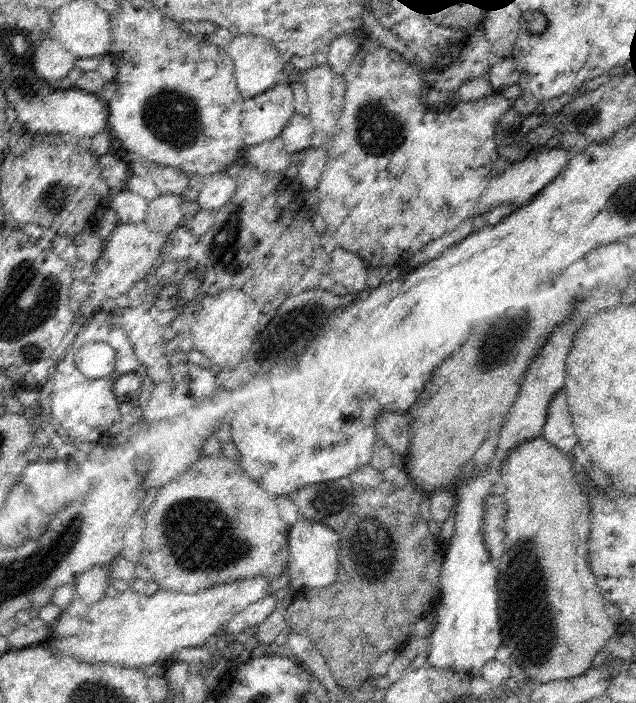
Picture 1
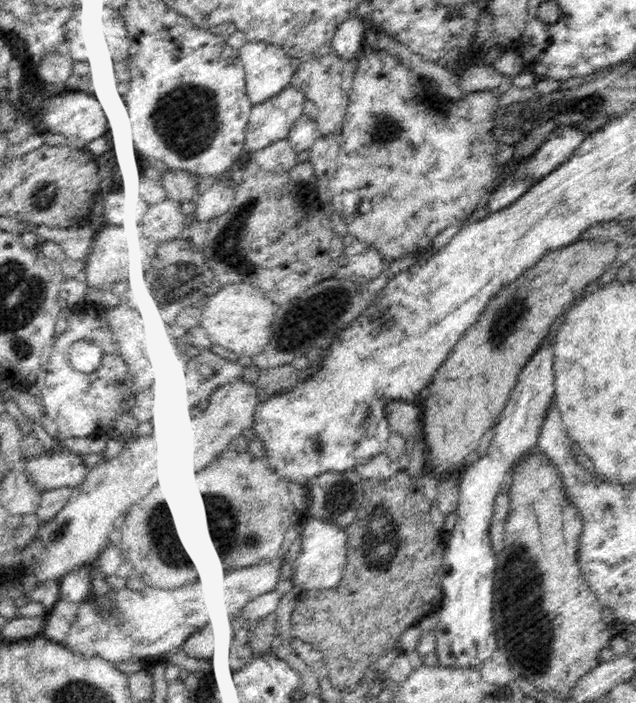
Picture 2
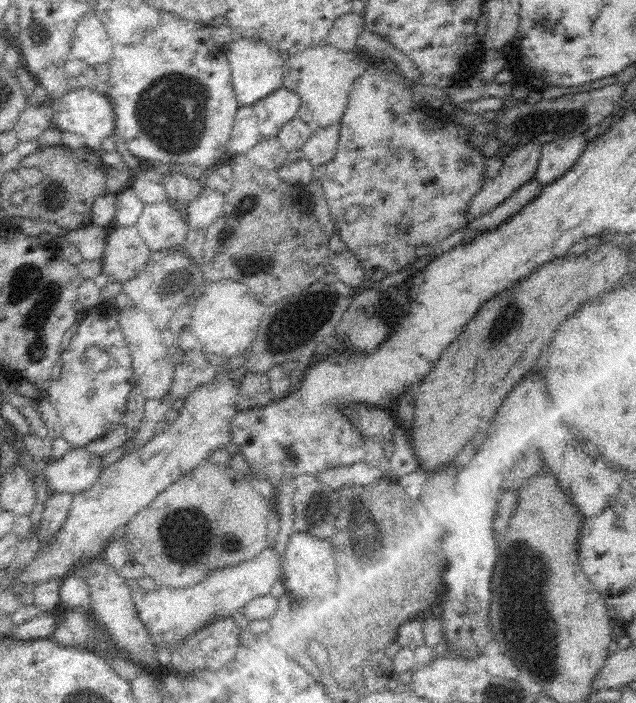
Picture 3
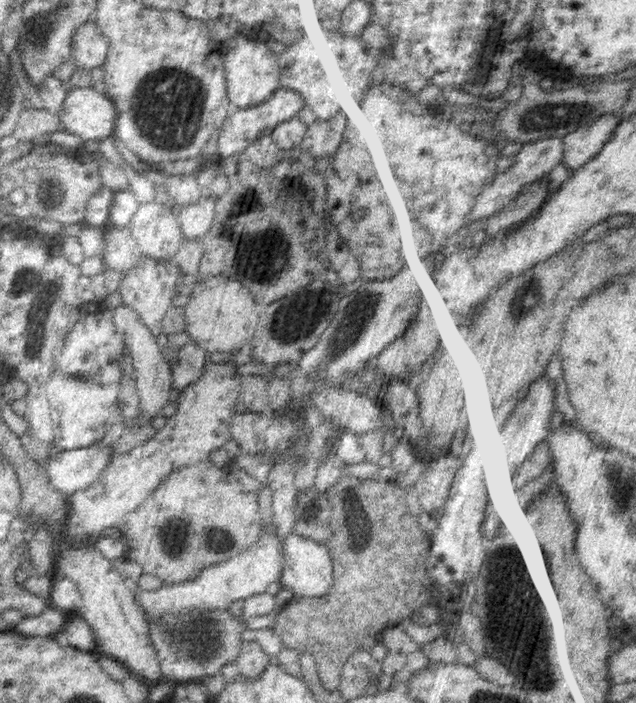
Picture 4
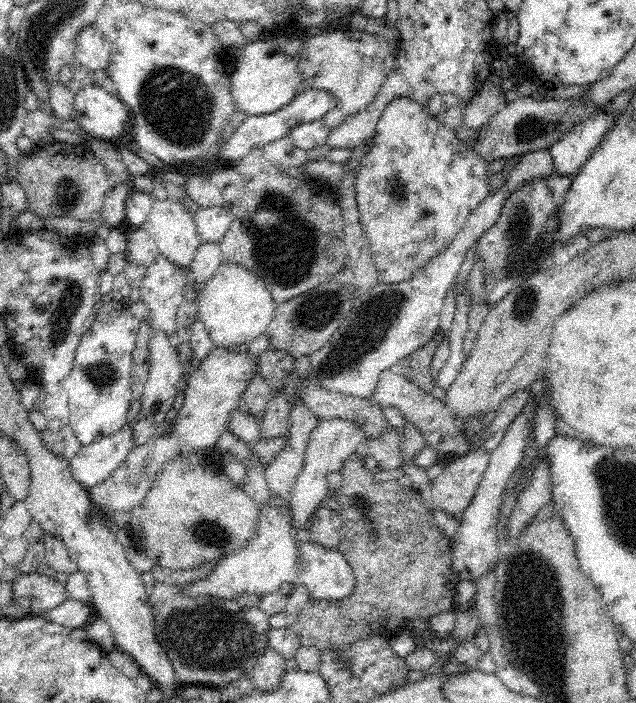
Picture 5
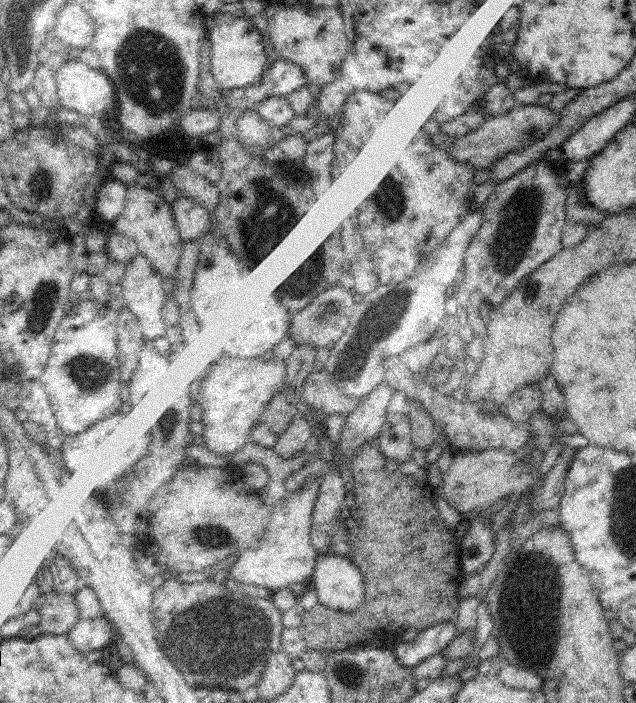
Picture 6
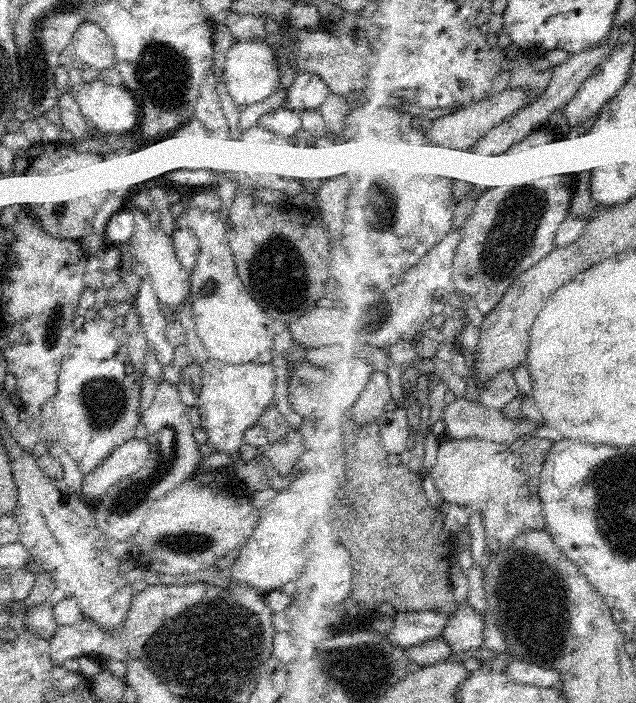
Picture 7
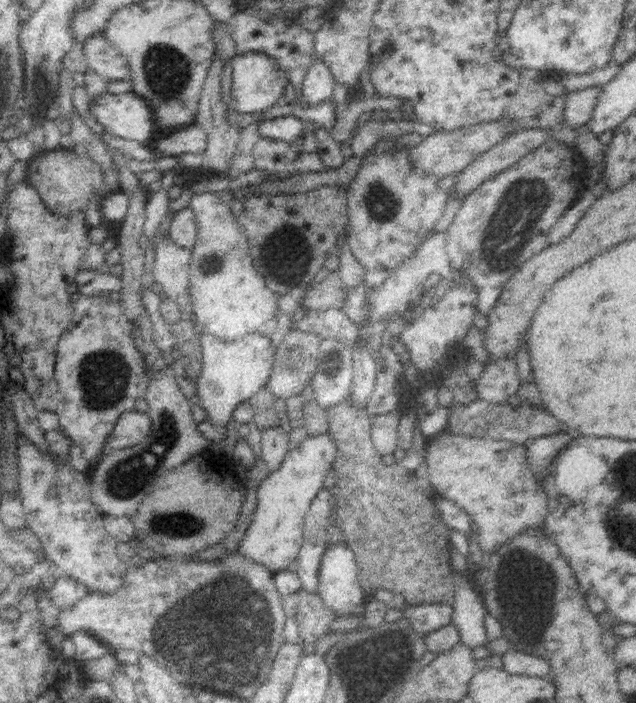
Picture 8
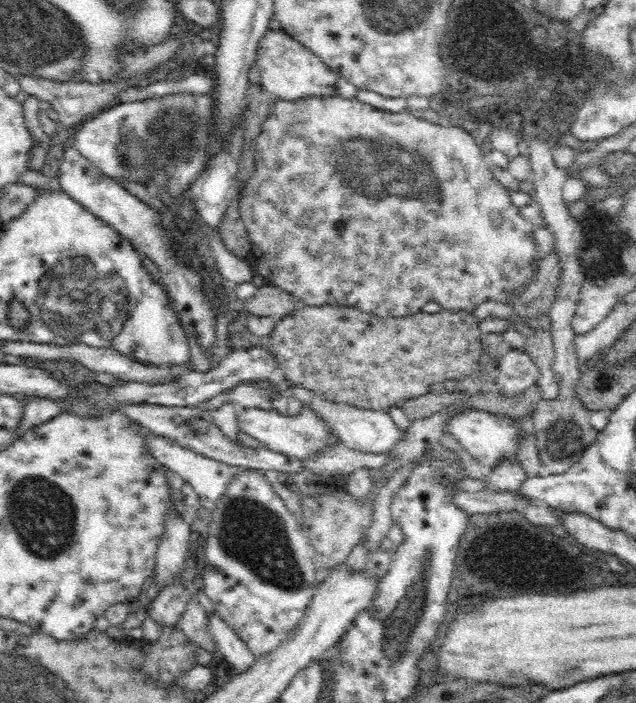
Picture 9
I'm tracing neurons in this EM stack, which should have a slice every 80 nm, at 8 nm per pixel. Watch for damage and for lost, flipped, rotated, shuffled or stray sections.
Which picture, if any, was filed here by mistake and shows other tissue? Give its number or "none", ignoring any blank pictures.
9

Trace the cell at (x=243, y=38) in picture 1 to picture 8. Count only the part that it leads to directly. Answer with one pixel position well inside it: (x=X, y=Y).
(x=257, y=82)

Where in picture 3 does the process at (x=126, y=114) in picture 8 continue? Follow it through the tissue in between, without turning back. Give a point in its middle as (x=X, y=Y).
(x=85, y=112)

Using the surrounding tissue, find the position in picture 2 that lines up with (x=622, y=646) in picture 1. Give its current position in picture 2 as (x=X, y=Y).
(x=618, y=647)

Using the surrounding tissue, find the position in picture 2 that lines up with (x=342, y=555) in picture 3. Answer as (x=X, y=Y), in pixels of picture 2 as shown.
(x=357, y=547)

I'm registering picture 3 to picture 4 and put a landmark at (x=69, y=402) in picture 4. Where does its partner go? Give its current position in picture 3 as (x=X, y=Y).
(x=75, y=401)

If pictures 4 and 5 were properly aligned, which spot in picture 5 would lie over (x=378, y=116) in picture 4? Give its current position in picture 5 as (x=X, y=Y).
(x=394, y=117)

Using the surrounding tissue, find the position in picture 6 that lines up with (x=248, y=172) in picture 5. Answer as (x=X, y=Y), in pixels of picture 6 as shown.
(x=226, y=151)

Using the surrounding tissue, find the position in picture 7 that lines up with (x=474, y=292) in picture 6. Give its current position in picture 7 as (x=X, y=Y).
(x=464, y=296)

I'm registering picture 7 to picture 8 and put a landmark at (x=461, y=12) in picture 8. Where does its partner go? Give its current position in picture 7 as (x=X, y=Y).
(x=458, y=0)

